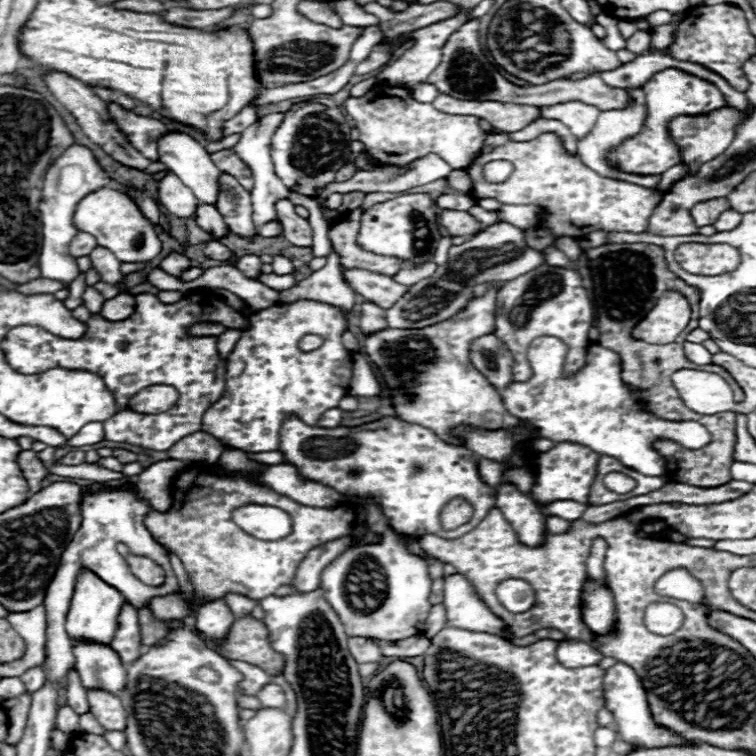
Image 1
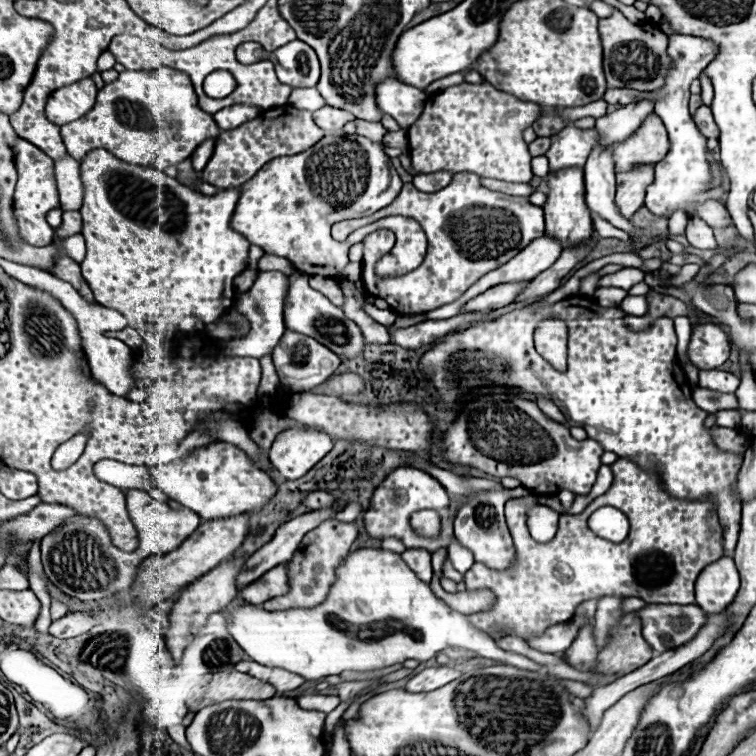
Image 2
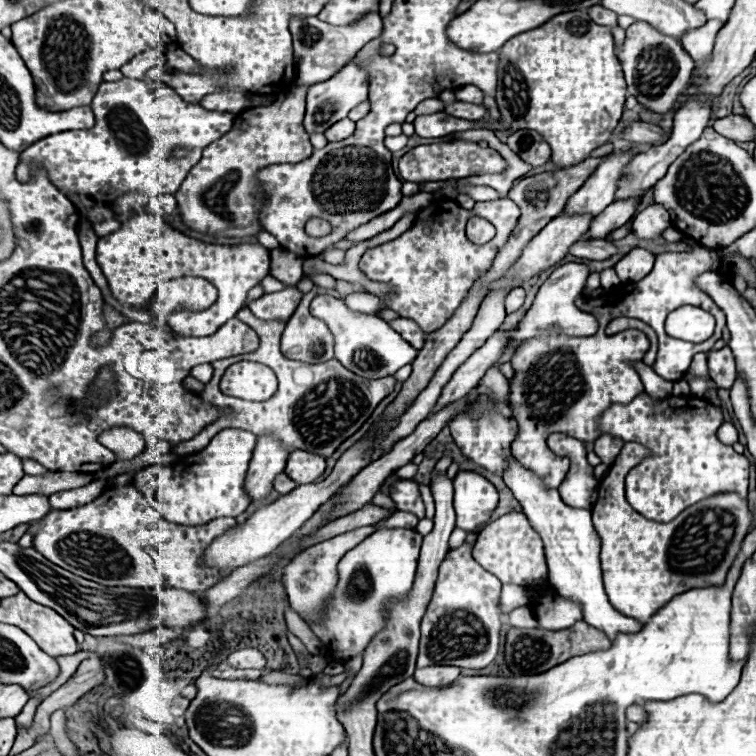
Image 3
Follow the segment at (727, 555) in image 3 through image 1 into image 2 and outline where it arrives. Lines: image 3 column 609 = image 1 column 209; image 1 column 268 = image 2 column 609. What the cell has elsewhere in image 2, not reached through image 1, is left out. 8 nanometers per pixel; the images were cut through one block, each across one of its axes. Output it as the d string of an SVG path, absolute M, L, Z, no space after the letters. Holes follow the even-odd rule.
M618 458L612 466L614 482L610 490L604 496L598 496L582 514L560 516L560 526L556 536L540 544L536 542L527 526L528 510L538 504L533 495L515 498L506 502L506 522L510 528L510 534L514 538L516 556L518 562L508 572L492 572L490 568L484 568L484 564L474 564L466 574L466 590L490 590L496 596L496 602L490 610L468 614L468 622L486 632L490 638L502 638L502 636L520 636L524 640L536 638L544 634L550 626L564 624L574 616L576 606L580 606L584 600L600 598L600 596L636 596L646 600L648 604L692 604L694 602L694 582L698 574L712 562L722 558L722 526L718 524L716 504L712 500L680 500L670 496L662 488L662 480L658 474L642 470L636 466L632 458ZM600 506L614 506L622 510L630 520L630 534L624 542L608 542L604 538L598 538L588 528L588 518L594 510Z

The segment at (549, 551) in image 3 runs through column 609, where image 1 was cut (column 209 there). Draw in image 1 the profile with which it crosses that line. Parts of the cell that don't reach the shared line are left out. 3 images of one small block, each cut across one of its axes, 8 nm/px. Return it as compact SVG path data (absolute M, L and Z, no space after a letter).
M224 600L204 602L196 610L196 628L202 630L212 640L222 640L234 620L236 618L232 616L232 612L230 612L228 604L224 604Z

